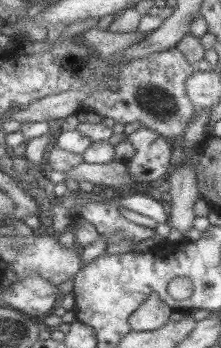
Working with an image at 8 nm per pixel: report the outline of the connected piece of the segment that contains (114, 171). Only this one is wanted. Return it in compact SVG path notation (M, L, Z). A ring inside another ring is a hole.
M111 161L105 164L90 164L81 162L73 166L67 172L49 170L49 185L63 183L65 179L73 179L76 183L87 181L93 185L103 185L107 187L118 187L123 185L133 185L127 167L123 161Z

